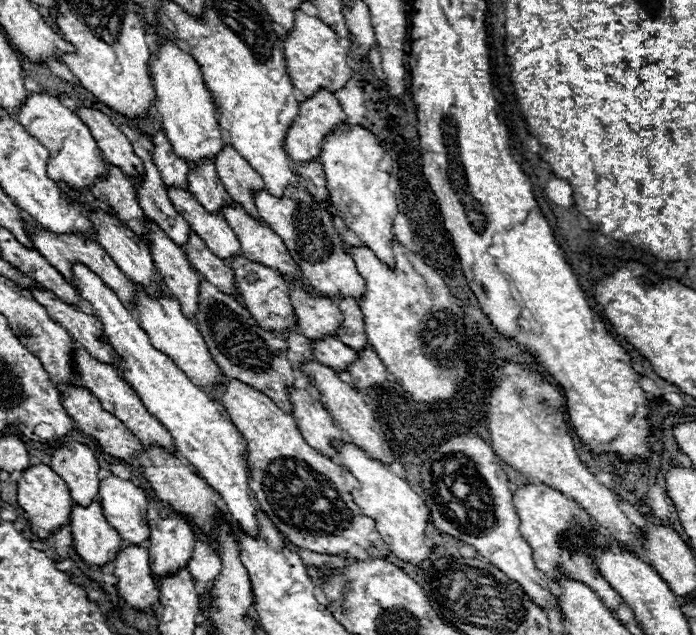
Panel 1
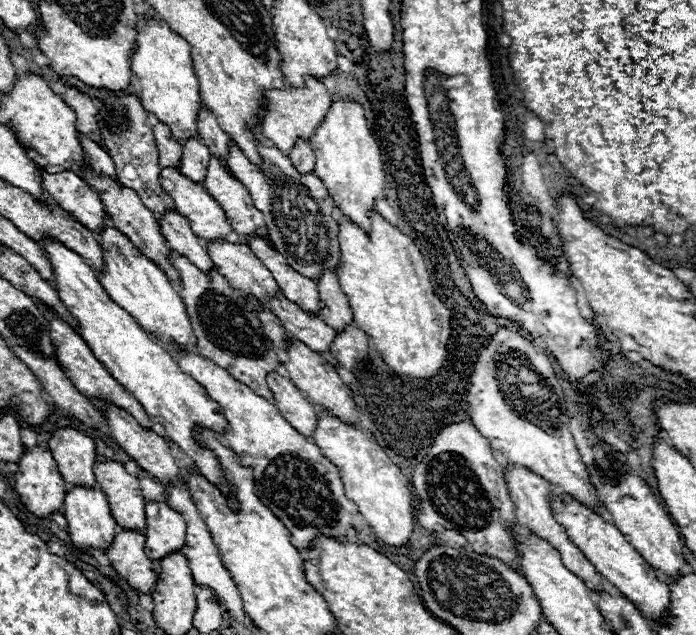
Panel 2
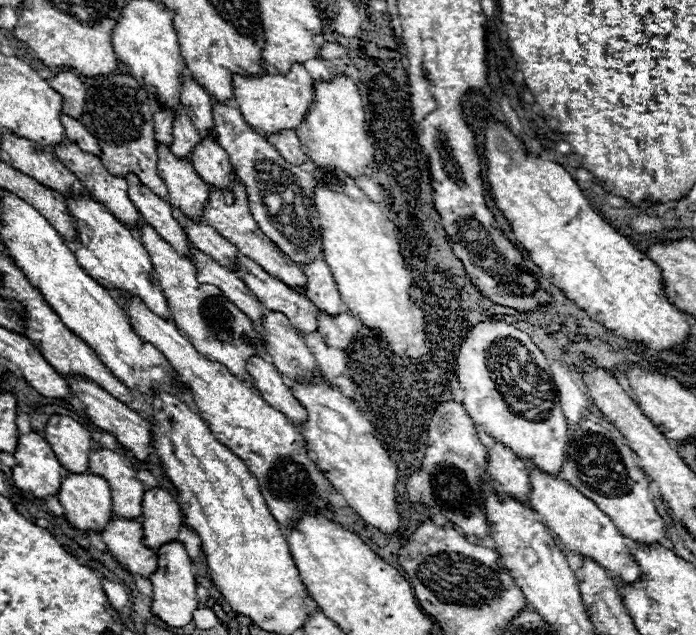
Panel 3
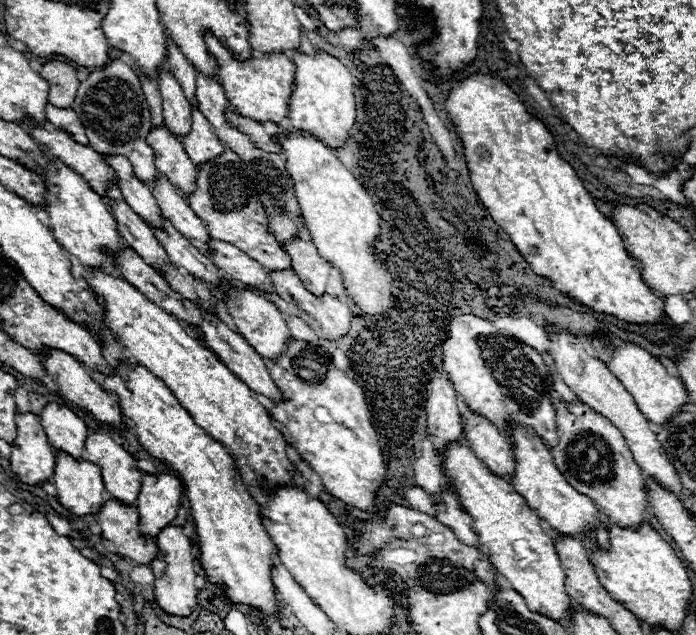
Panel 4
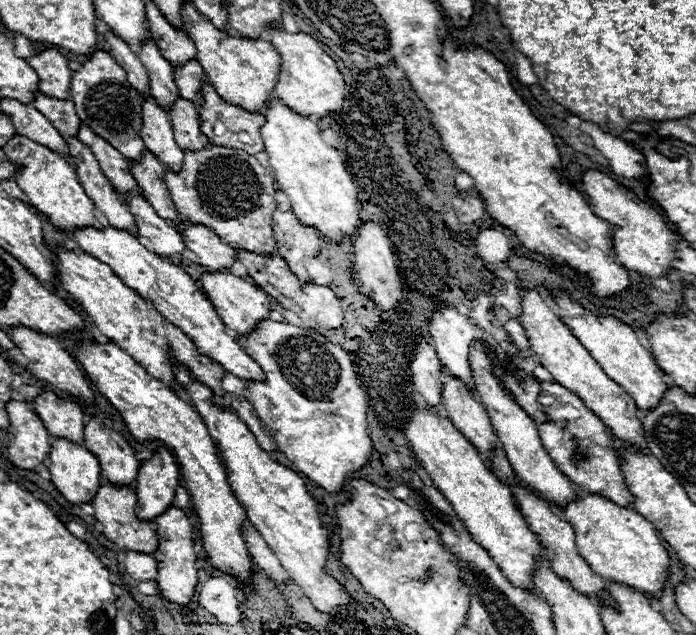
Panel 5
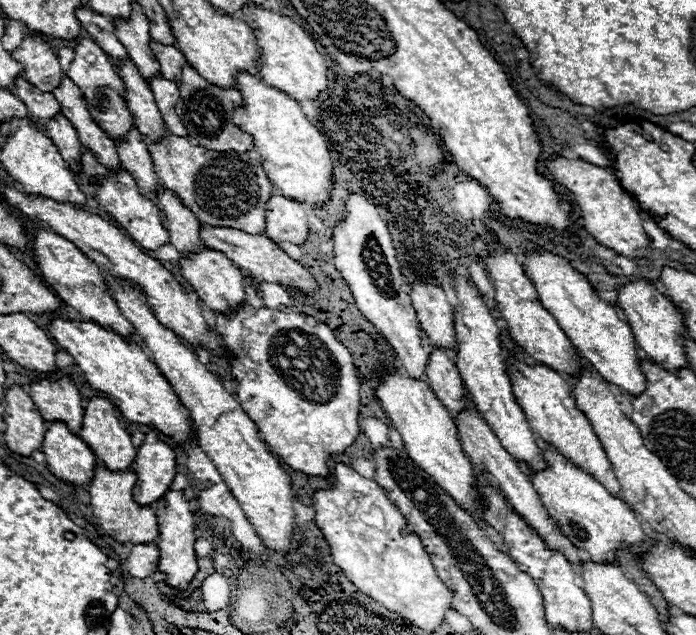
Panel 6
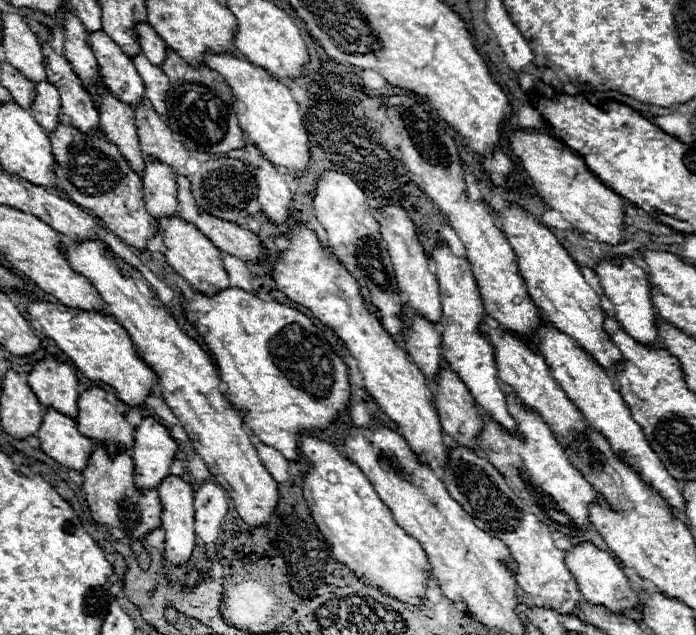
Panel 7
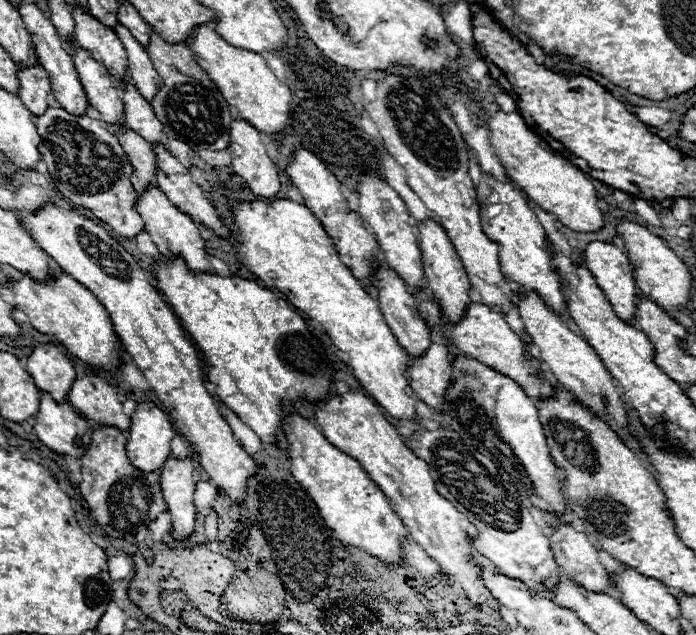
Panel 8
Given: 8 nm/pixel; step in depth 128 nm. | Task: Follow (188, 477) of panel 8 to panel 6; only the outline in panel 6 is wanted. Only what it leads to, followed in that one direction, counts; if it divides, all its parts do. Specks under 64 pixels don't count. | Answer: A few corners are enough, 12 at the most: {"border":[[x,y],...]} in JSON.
{"border":[[182,492],[154,506],[160,572],[186,588],[198,572],[194,514]]}

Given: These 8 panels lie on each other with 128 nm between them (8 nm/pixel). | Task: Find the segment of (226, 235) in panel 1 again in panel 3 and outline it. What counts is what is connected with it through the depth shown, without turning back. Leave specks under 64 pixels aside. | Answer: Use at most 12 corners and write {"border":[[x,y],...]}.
{"border":[[158,142],[158,172],[170,204],[200,220],[208,186]]}

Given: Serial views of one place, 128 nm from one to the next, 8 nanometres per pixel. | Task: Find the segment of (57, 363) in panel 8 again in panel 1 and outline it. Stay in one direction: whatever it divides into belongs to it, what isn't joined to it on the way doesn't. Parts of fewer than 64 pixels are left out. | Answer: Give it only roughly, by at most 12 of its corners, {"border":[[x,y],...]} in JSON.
{"border":[[82,442],[60,446],[50,468],[76,504],[98,494],[98,462]]}

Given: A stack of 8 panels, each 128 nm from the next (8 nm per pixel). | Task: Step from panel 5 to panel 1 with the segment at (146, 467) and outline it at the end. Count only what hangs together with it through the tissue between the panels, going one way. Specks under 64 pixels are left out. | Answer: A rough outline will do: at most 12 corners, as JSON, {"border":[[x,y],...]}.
{"border":[[182,516],[150,520],[154,576],[184,568],[194,532]]}

